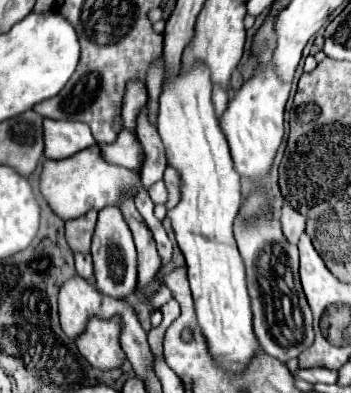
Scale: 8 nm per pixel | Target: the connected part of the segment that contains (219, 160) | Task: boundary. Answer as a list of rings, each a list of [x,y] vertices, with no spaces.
[[[194,70],[194,74],[186,74],[186,78],[178,74],[178,78],[174,78],[170,86],[164,86],[160,94],[158,134],[164,142],[168,164],[180,172],[180,180],[182,180],[182,200],[174,210],[168,212],[168,218],[172,220],[176,242],[188,264],[188,280],[194,296],[198,326],[202,330],[208,352],[214,358],[216,366],[220,366],[230,374],[240,374],[250,366],[254,356],[260,352],[260,344],[252,328],[252,308],[250,308],[250,294],[246,284],[246,266],[238,252],[234,232],[232,232],[234,218],[242,206],[240,174],[234,170],[234,164],[230,162],[230,148],[226,146],[226,138],[222,138],[220,122],[214,114],[210,94],[212,94],[212,86],[210,86],[210,74],[206,74],[206,70]]]

